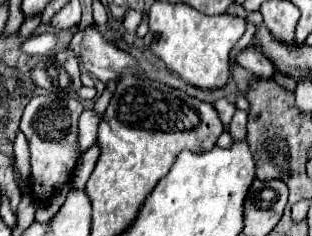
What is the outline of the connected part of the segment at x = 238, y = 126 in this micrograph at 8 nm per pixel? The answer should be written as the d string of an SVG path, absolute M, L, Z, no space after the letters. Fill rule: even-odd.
M237 110L235 112L233 122L229 126L229 134L231 134L231 138L235 142L245 140L245 136L247 136L247 112L243 112L243 110Z

